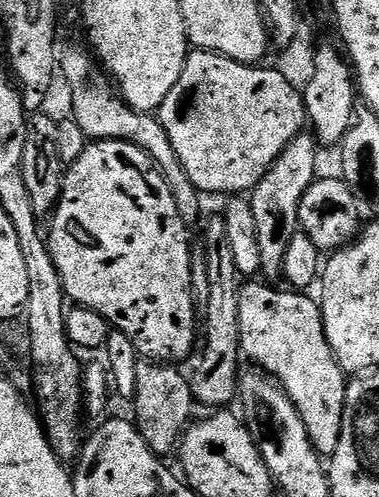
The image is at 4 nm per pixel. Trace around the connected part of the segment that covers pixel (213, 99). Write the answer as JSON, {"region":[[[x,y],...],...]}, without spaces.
{"region":[[[195,49],[187,54],[177,87],[165,95],[165,103],[161,103],[157,110],[161,127],[165,127],[165,135],[169,135],[173,151],[177,151],[181,167],[185,167],[185,175],[189,175],[200,194],[243,195],[253,190],[287,145],[304,132],[308,115],[302,92],[290,86],[278,68],[263,68],[259,65],[242,65],[228,57]]]}

